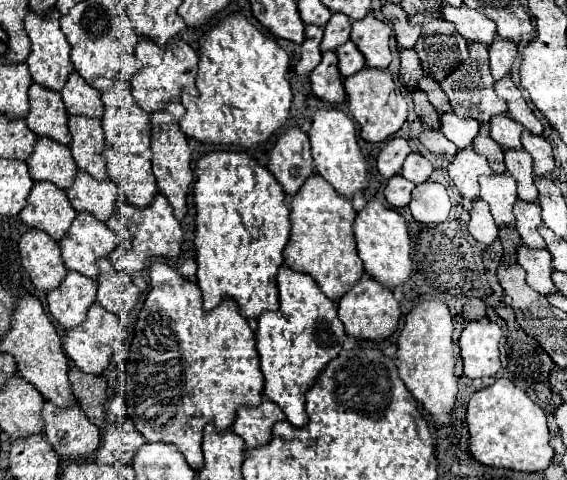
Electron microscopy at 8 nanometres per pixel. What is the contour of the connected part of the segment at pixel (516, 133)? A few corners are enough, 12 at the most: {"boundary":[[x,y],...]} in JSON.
{"boundary":[[508,114],[490,120],[490,136],[502,150],[520,150],[524,126]]}

